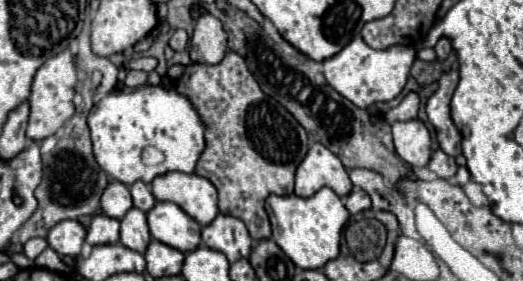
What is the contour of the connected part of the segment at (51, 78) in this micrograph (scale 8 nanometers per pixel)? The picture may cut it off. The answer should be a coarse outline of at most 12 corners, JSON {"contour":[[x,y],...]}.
{"contour":[[72,54],[48,58],[32,80],[26,136],[50,138],[74,114]]}

